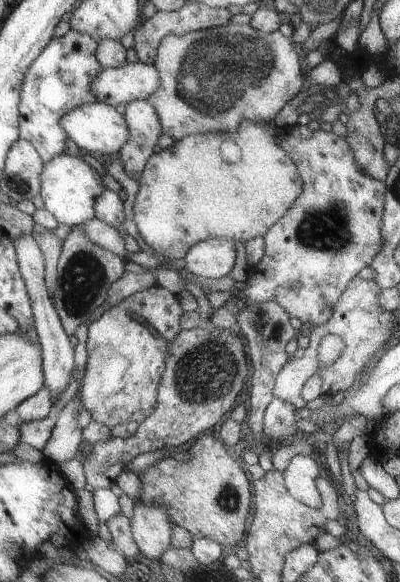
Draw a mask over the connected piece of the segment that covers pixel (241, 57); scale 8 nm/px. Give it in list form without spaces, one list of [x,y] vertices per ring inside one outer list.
[[[228,24],[228,26],[222,26],[222,28],[212,28],[212,30],[202,30],[202,32],[194,32],[194,34],[188,34],[188,36],[184,36],[184,38],[180,38],[180,36],[166,36],[164,40],[162,40],[162,44],[160,44],[160,54],[158,54],[158,62],[154,64],[154,66],[158,66],[158,70],[160,70],[160,74],[162,74],[162,88],[156,92],[156,94],[152,94],[150,98],[148,98],[148,102],[152,102],[154,106],[156,106],[156,110],[158,110],[158,114],[160,114],[160,118],[162,118],[162,126],[164,126],[164,134],[170,134],[174,140],[184,140],[184,138],[190,138],[190,136],[194,136],[194,134],[208,134],[208,132],[212,132],[212,134],[218,134],[218,132],[236,132],[240,126],[242,126],[242,122],[246,122],[246,120],[254,120],[254,122],[274,122],[274,118],[280,114],[280,110],[298,94],[298,92],[302,92],[302,84],[304,84],[304,80],[306,80],[306,76],[304,76],[304,72],[302,72],[302,62],[300,62],[300,54],[298,54],[298,50],[296,50],[296,46],[294,46],[294,42],[290,40],[290,38],[286,38],[280,30],[278,32],[274,32],[274,34],[264,34],[264,32],[260,32],[260,30],[256,30],[254,26],[234,26],[234,24]]]

